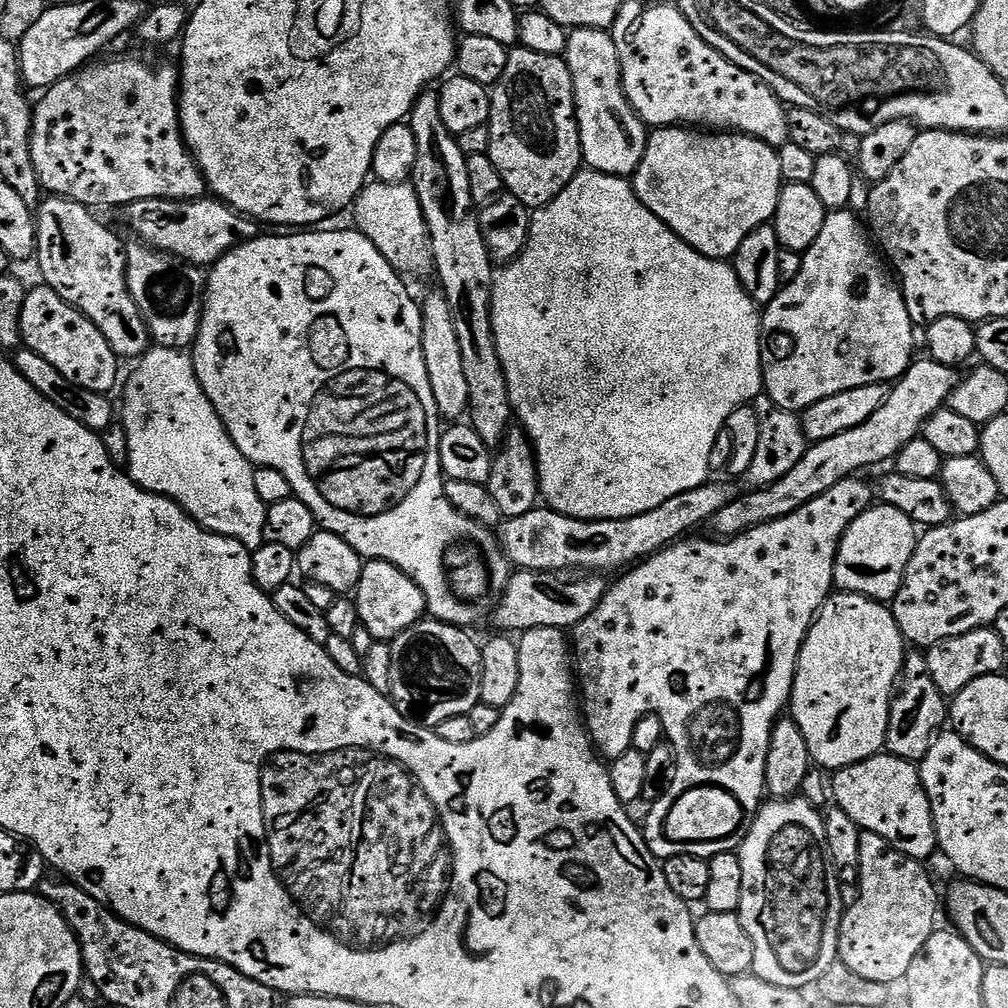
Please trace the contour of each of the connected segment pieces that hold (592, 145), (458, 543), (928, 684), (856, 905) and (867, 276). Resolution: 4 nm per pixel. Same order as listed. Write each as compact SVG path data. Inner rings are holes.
M603 28L571 29L566 59L576 99L576 121L580 127L583 163L594 172L631 177L642 162L650 132L624 93L620 59L611 31Z
M296 230L293 236L263 236L257 235L253 239L247 239L243 243L239 243L236 247L229 249L224 256L220 257L215 264L211 265L210 271L206 276L206 295L204 298L204 315L200 317L200 332L196 336L196 343L191 349L190 355L192 362L196 366L196 373L200 379L202 390L210 398L210 402L216 408L216 412L220 416L220 421L226 426L226 430L230 434L230 438L234 442L234 446L238 446L238 450L242 450L242 454L248 459L253 466L262 468L273 468L281 472L286 477L286 482L290 482L292 487L292 495L295 499L300 500L314 514L317 525L323 531L333 532L338 534L338 538L342 538L346 543L356 551L365 561L369 560L385 560L394 566L398 566L398 570L402 570L405 574L412 578L424 595L424 603L427 611L431 613L435 619L440 620L443 624L455 624L457 628L472 630L475 624L483 622L486 612L495 609L498 604L496 595L503 593L508 587L510 579L510 560L506 555L502 540L499 535L496 536L491 527L486 524L480 524L474 518L470 518L466 513L460 511L453 504L451 498L448 497L446 487L446 477L442 466L440 465L440 433L442 431L442 417L438 406L434 402L434 390L430 386L430 374L426 370L426 358L422 354L422 318L424 313L418 300L408 293L406 285L400 281L401 273L391 264L386 257L376 248L375 242L371 235L363 236L360 232L316 232L320 230Z
M920 650L909 651L900 668L899 684L892 697L892 709L888 715L888 729L884 739L887 751L903 760L923 760L949 716L949 705L934 682L934 674L930 674L927 655Z
M861 831L858 869L860 897L853 904L851 901L844 915L840 917L839 963L850 966L854 974L859 974L869 982L882 982L892 986L895 985L895 980L903 981L910 970L910 962L918 958L918 950L926 946L926 938L930 938L930 934L938 928L936 896L932 893L931 879L933 880L933 877L929 869L921 861L910 858L905 852L899 852L886 842L886 838L873 832Z
M852 210L829 211L818 238L814 238L807 252L803 253L798 278L787 281L763 309L764 392L775 407L800 414L814 406L814 402L830 398L830 394L854 390L867 384L894 382L913 363L914 325L903 291L897 287L891 275L888 277L884 273L880 265L881 257L859 219L861 217Z

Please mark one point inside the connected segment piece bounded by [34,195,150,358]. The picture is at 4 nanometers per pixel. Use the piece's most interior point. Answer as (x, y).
(80, 258)

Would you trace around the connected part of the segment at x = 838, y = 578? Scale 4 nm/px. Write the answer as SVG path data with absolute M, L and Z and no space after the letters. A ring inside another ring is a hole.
M883 502L867 508L858 518L854 518L840 540L840 549L836 555L835 587L845 592L856 592L860 596L869 596L871 600L895 600L904 581L906 566L910 566L917 539L916 521L900 508Z

